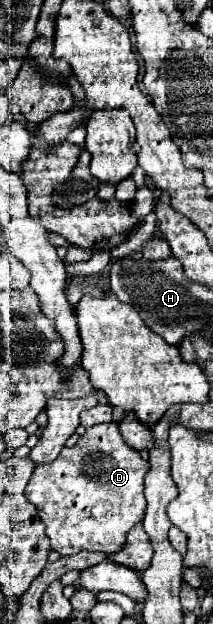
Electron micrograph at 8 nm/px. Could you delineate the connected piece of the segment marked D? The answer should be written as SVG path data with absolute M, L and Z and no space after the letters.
M104 422L88 428L76 446L64 450L70 450L70 458L58 456L50 464L38 464L26 486L26 498L38 508L38 516L44 522L52 542L52 550L60 552L62 556L72 556L82 550L104 554L118 552L122 542L126 542L126 532L144 516L144 476L150 468L148 462L140 456L140 452L126 446L116 422Z

